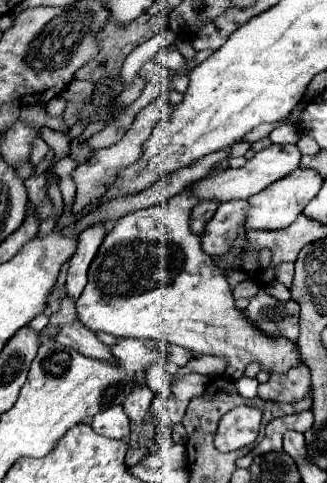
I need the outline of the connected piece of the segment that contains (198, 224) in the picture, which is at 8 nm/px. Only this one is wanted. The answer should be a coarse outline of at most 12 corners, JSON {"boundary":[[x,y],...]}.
{"boundary":[[205,200],[193,208],[193,234],[203,234],[205,224],[213,218],[219,202]]}

